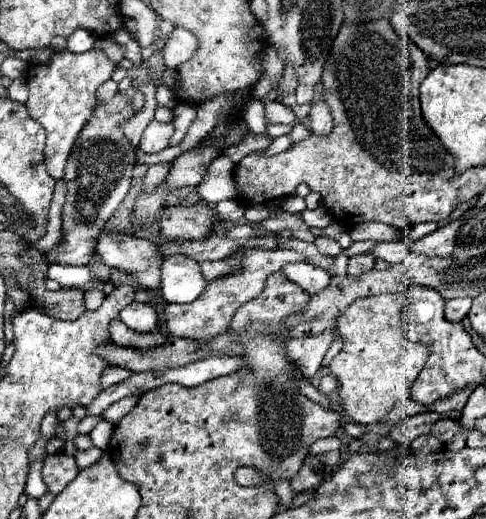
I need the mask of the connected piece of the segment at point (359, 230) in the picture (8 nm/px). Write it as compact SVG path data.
M362 222L358 226L354 226L350 232L350 238L354 242L358 240L376 240L376 242L390 242L398 238L398 230L388 226L388 224L380 224L380 222Z

